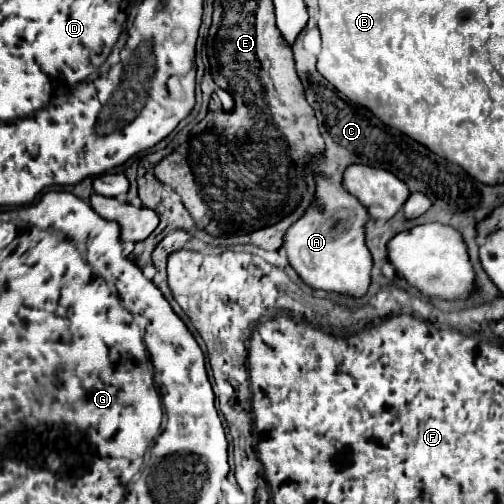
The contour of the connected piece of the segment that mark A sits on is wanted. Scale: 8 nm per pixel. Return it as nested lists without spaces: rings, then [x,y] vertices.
[[[334,179],[316,181],[316,201],[284,235],[284,249],[292,269],[312,289],[348,297],[364,297],[372,281],[372,255],[364,243],[366,209]]]

